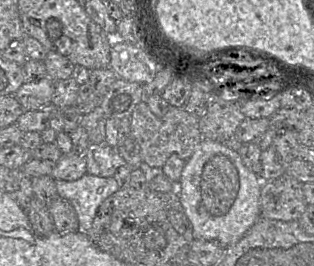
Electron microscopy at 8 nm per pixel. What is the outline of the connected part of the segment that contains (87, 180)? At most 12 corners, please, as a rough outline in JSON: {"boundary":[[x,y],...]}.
{"boundary":[[86,173],[54,180],[77,215],[78,231],[92,227],[101,203],[120,190],[114,177]]}

